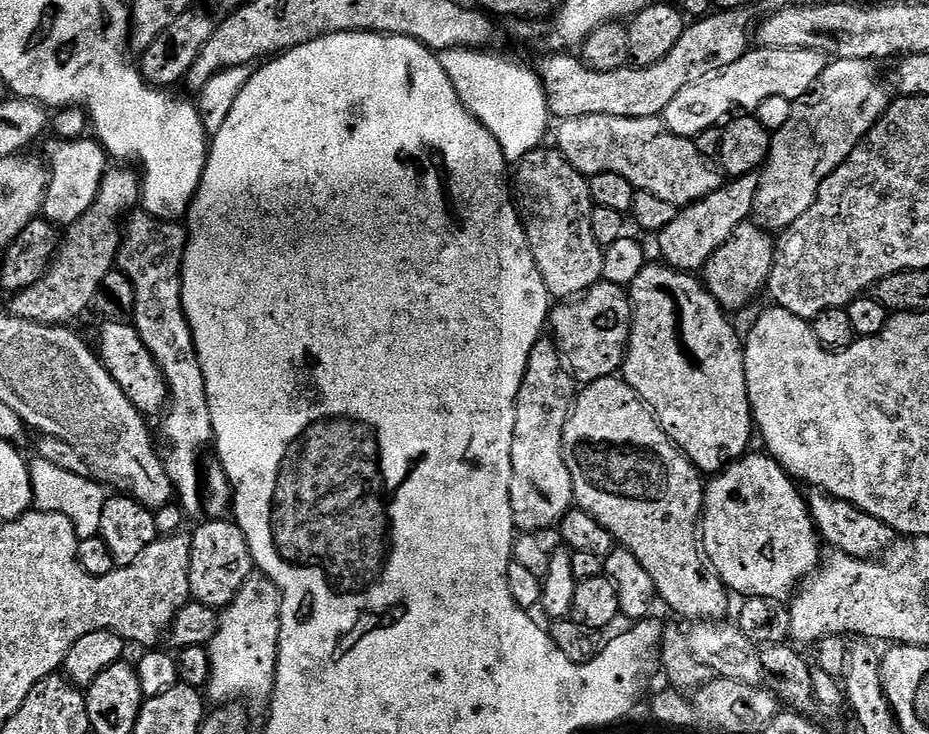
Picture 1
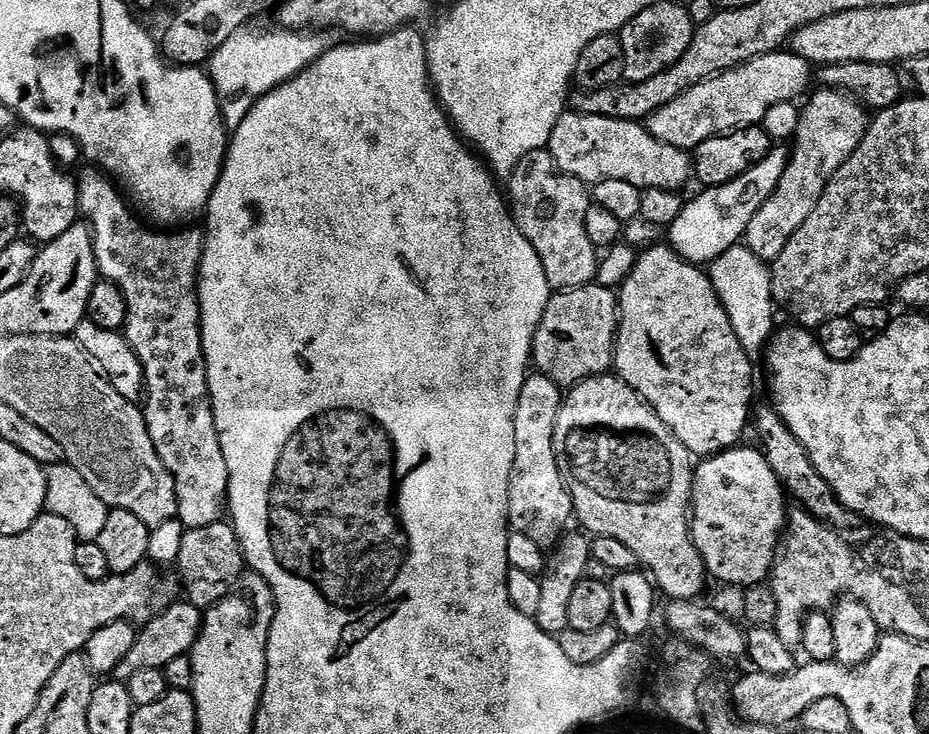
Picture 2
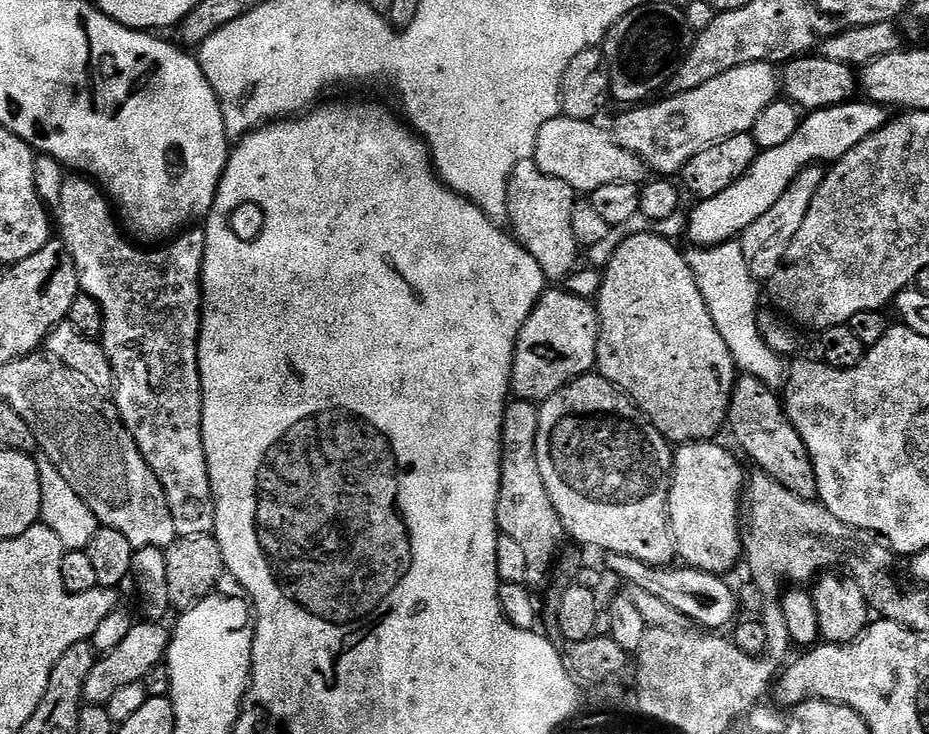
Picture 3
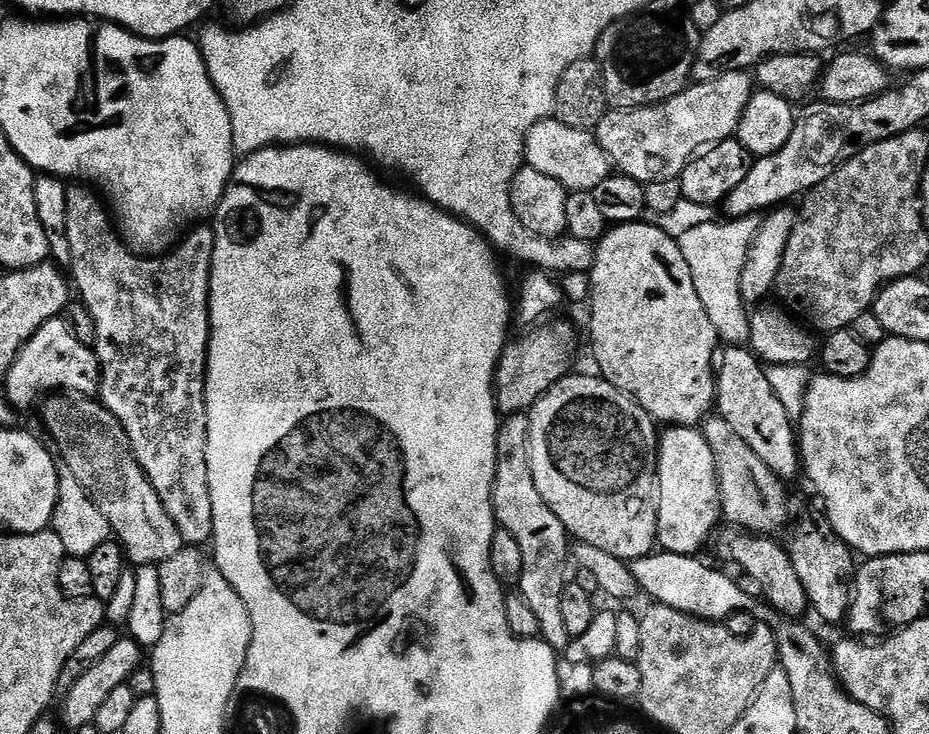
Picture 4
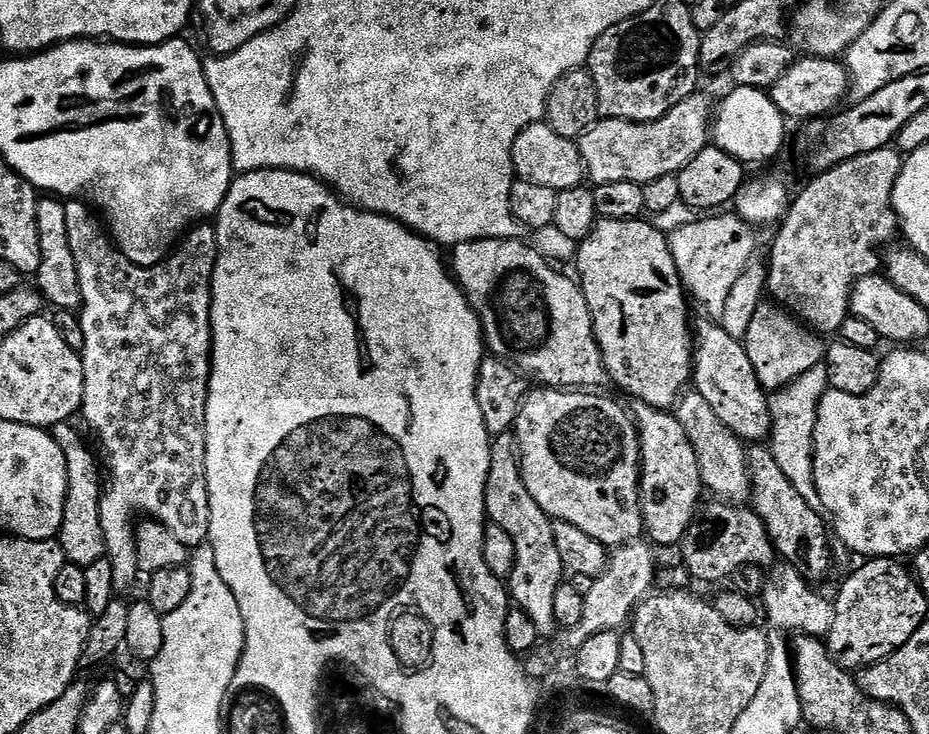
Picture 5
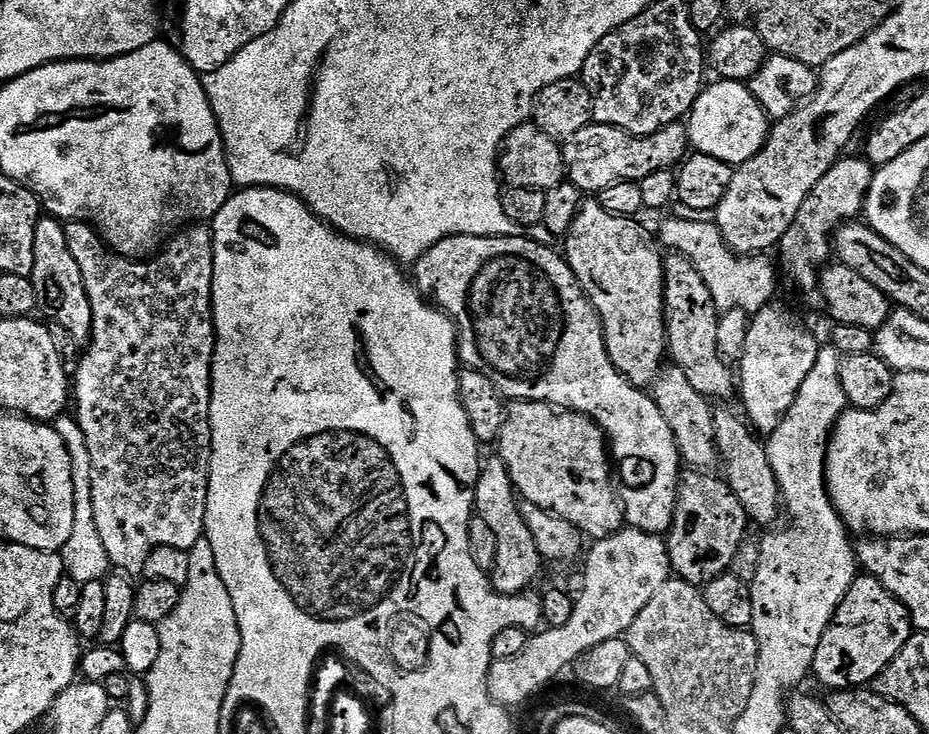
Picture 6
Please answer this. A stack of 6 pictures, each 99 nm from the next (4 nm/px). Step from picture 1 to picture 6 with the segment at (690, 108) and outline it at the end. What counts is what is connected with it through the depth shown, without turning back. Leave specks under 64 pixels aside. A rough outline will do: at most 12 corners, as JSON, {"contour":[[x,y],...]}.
{"contour":[[587,124],[563,141],[567,183],[598,194],[675,169],[690,137]]}

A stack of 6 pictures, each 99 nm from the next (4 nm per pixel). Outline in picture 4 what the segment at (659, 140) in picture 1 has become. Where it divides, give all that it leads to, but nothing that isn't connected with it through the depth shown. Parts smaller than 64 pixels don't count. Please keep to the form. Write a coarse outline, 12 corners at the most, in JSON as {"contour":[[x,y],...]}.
{"contour":[[540,120],[528,132],[527,167],[569,192],[610,174],[591,131]]}

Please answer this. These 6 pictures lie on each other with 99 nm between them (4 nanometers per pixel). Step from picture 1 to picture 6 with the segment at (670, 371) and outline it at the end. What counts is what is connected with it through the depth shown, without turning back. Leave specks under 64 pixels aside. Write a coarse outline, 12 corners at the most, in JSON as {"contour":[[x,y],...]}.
{"contour":[[585,199],[563,255],[610,362],[651,389],[666,360],[664,256]]}

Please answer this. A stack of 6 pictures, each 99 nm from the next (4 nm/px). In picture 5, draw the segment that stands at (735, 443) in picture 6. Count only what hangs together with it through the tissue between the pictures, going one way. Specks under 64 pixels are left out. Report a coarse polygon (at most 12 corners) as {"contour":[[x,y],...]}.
{"contour":[[771,447],[747,449],[750,504],[777,557],[826,579],[825,517],[790,486]]}

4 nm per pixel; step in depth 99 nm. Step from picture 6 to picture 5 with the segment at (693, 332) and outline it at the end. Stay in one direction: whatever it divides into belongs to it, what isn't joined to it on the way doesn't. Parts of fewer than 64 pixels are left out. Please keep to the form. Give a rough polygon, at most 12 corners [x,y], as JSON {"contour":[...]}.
{"contour":[[712,318],[694,324],[691,383],[744,442],[772,434],[750,354]]}

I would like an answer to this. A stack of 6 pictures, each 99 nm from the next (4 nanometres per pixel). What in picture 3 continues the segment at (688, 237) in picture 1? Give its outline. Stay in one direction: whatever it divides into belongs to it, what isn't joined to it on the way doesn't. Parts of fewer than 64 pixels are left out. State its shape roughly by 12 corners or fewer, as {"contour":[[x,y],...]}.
{"contour":[[864,98],[807,113],[794,138],[688,220],[698,248],[741,237],[812,165],[835,164],[890,112]]}

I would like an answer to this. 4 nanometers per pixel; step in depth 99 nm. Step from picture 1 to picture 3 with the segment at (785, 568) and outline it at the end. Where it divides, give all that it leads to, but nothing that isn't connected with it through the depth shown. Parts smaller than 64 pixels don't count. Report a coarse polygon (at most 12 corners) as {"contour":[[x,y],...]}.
{"contour":[[720,442],[674,452],[668,511],[689,568],[728,574],[744,468]]}

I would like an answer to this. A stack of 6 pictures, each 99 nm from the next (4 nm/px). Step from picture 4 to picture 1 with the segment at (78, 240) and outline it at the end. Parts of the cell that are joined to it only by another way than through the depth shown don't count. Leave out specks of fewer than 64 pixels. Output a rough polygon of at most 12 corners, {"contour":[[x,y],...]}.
{"contour":[[127,221],[118,268],[172,405],[164,469],[185,517],[206,508],[214,437],[182,302],[183,223]]}

